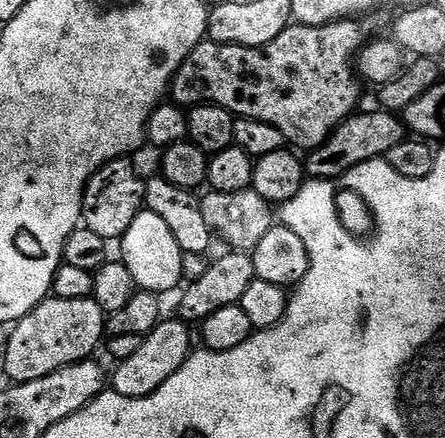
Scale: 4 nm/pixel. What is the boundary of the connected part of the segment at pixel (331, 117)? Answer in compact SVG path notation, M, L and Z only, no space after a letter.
M343 20L330 22L326 26L292 24L264 48L229 46L203 40L174 73L169 97L183 108L211 102L237 117L255 118L264 124L272 124L272 128L280 128L283 139L291 147L302 152L312 151L328 141L330 133L359 109L360 82L356 77L354 61L368 41L368 35L362 31L360 23L358 20Z

